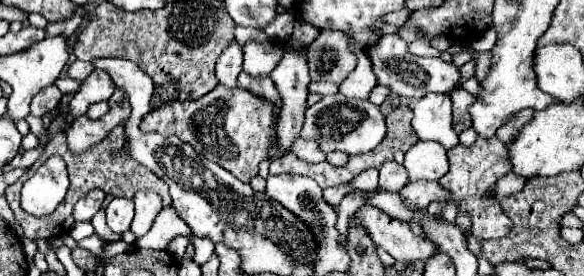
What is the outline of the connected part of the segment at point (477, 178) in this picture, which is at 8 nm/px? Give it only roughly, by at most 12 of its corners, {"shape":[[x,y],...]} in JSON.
{"shape":[[497,139],[447,151],[447,201],[479,241],[509,235],[495,199],[513,165]]}

